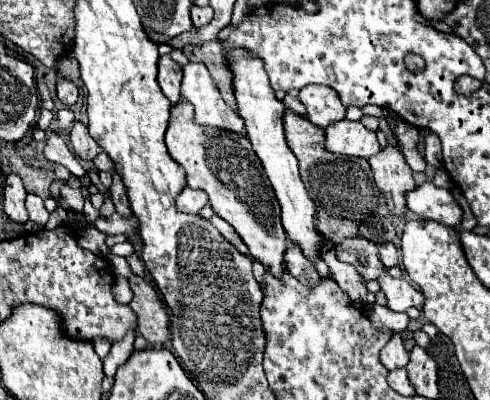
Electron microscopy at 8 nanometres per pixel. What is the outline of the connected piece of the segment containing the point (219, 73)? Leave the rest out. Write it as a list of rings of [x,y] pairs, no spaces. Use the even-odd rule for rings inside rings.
[[[205,42],[201,46],[185,46],[183,52],[189,56],[191,62],[203,62],[213,76],[223,100],[235,108],[235,96],[233,96],[233,86],[231,86],[231,72],[227,66],[227,58],[223,52],[223,42]]]

